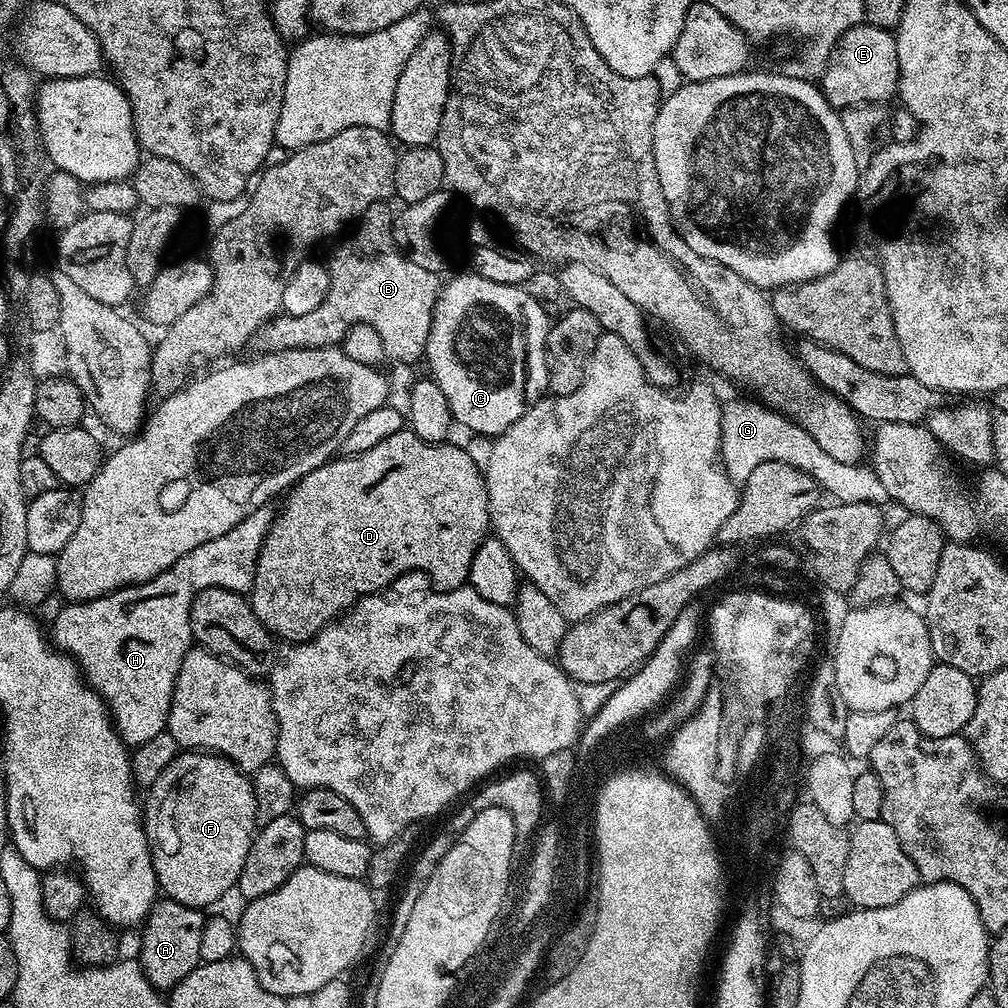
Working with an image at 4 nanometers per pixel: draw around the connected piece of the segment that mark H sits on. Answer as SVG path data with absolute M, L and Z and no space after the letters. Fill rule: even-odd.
M271 503L263 504L258 510L254 510L254 514L246 514L246 518L242 518L242 522L238 522L238 526L226 530L226 534L222 534L210 542L202 542L202 546L198 546L194 550L190 550L190 554L178 558L178 562L174 562L174 566L170 566L165 572L155 576L153 580L147 580L145 584L131 584L128 588L119 588L116 592L99 596L93 600L65 603L63 605L65 608L53 618L52 632L50 628L51 643L60 651L65 652L66 655L71 656L79 664L88 687L93 688L104 699L104 703L107 704L108 710L112 714L112 722L116 725L116 731L120 733L120 737L123 738L125 744L129 746L145 744L150 742L150 738L158 738L158 734L162 734L167 729L178 670L182 666L182 658L186 658L189 648L193 647L194 644L192 631L190 630L190 606L194 602L196 595L207 588L221 588L222 590L230 590L241 594L251 593L258 554L262 550L262 542L272 525L272 519L275 518L277 513L277 509L272 507Z

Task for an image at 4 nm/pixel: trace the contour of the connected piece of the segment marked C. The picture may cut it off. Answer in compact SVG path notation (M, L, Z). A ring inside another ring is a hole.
M461 271L461 276L453 278L449 284L446 284L439 293L436 305L432 307L432 325L430 326L430 334L428 341L424 347L423 359L428 360L428 364L432 367L430 372L431 379L442 390L442 394L446 394L446 402L450 402L450 410L452 411L452 419L457 425L460 424L464 428L469 428L472 432L477 432L480 436L488 436L487 438L495 438L500 433L506 431L514 422L518 422L518 418L522 418L522 414L528 408L529 404L536 403L549 391L548 380L550 374L546 370L546 358L544 357L544 343L546 342L546 334L550 327L550 319L544 313L544 308L531 296L524 286L515 284L503 284L502 282L490 282L488 278L481 276L473 276L471 272Z

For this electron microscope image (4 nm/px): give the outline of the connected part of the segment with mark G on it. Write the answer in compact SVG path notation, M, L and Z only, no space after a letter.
M726 400L720 412L721 469L736 484L742 484L755 467L763 462L786 462L814 477L821 489L832 494L839 503L870 503L881 505L884 487L875 471L866 464L842 463L829 456L804 427L783 413L763 403L748 400Z

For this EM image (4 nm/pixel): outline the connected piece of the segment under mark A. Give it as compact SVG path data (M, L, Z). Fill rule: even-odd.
M167 898L157 899L140 932L140 969L158 990L171 990L201 964L202 930L206 916L201 909L182 906Z

